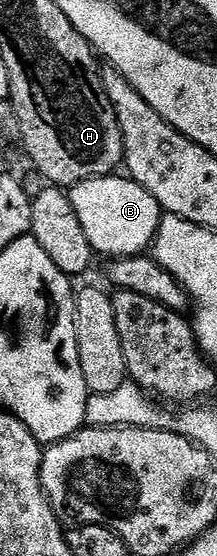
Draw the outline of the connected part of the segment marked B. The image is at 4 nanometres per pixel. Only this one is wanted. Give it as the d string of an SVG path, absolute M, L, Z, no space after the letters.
M113 173L87 179L74 184L68 191L68 199L74 205L74 213L78 213L78 222L86 232L93 252L97 256L108 255L109 260L145 254L155 240L162 218L158 201L154 201L142 185L121 175Z

